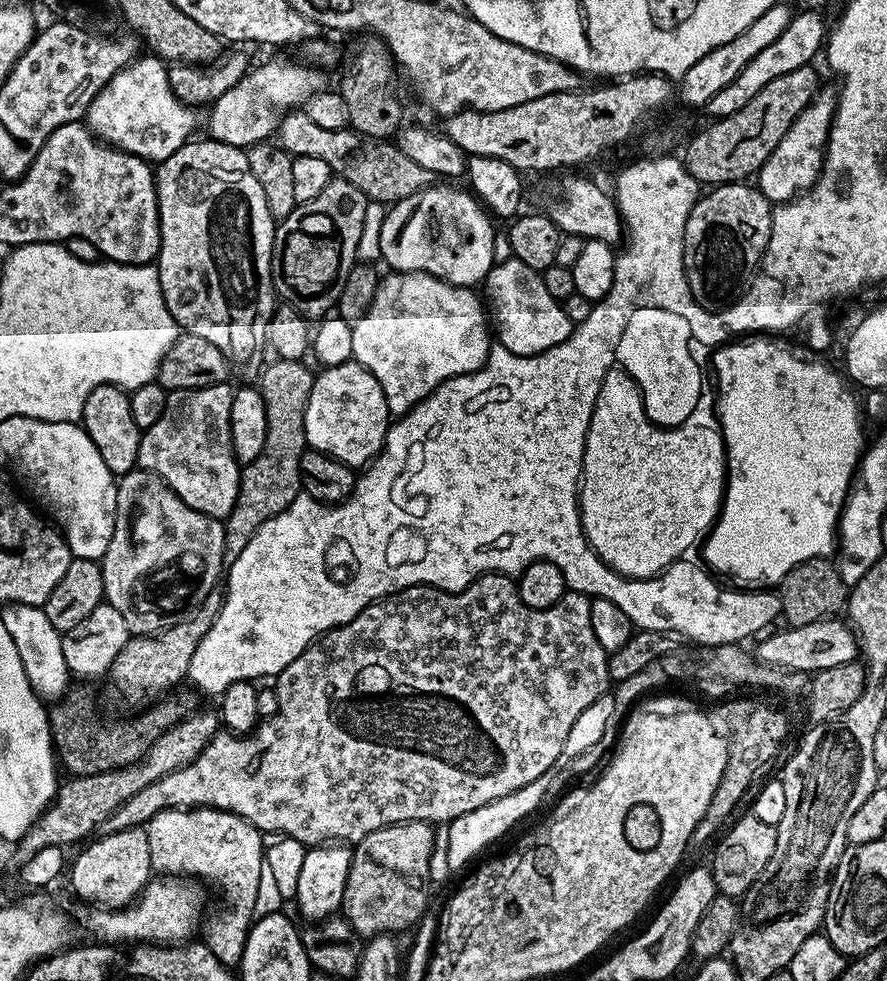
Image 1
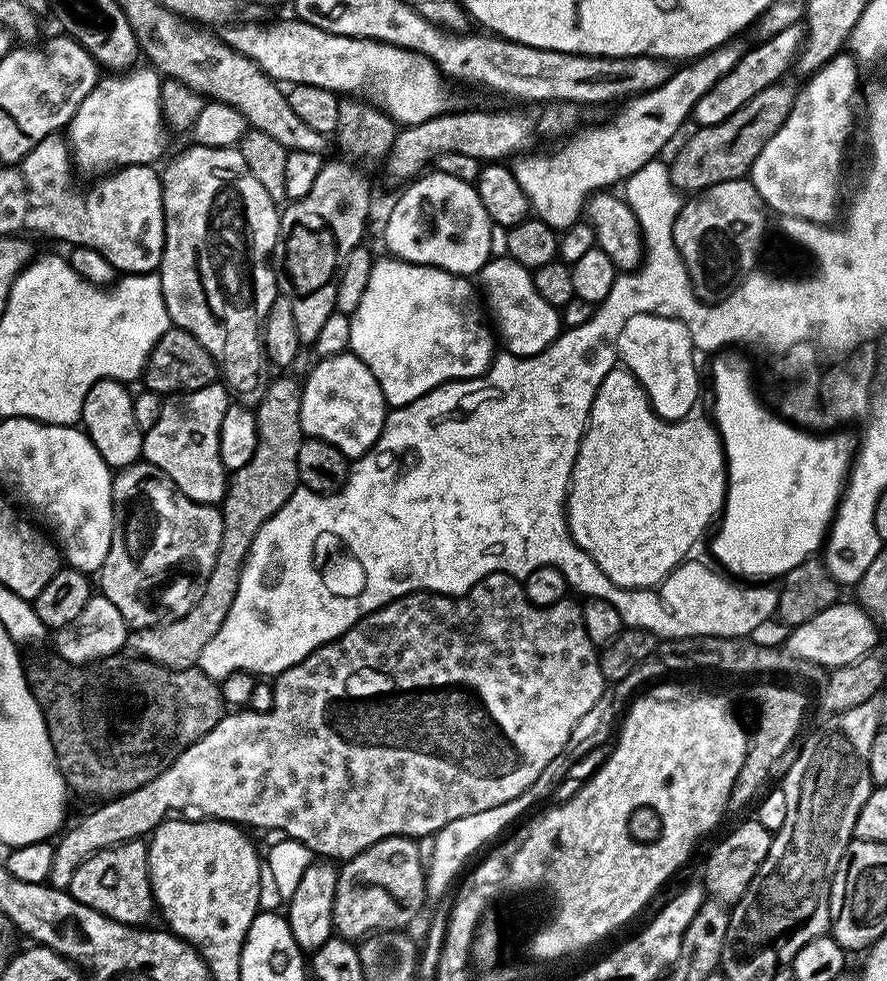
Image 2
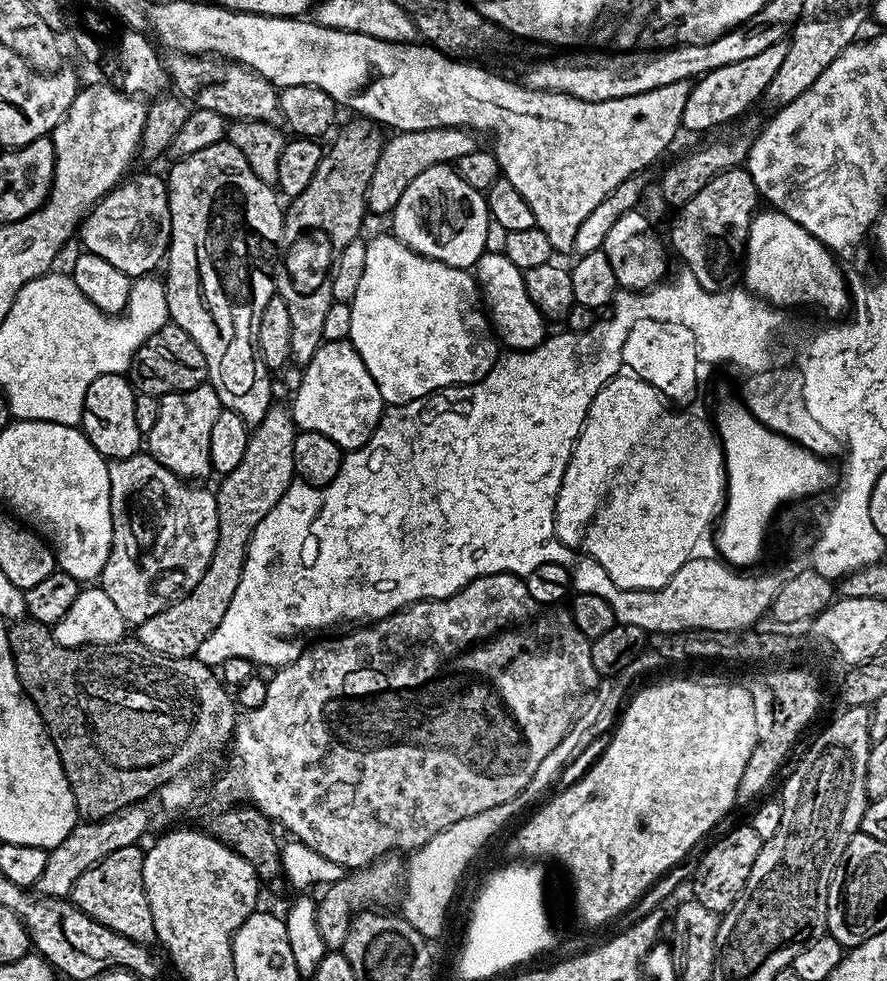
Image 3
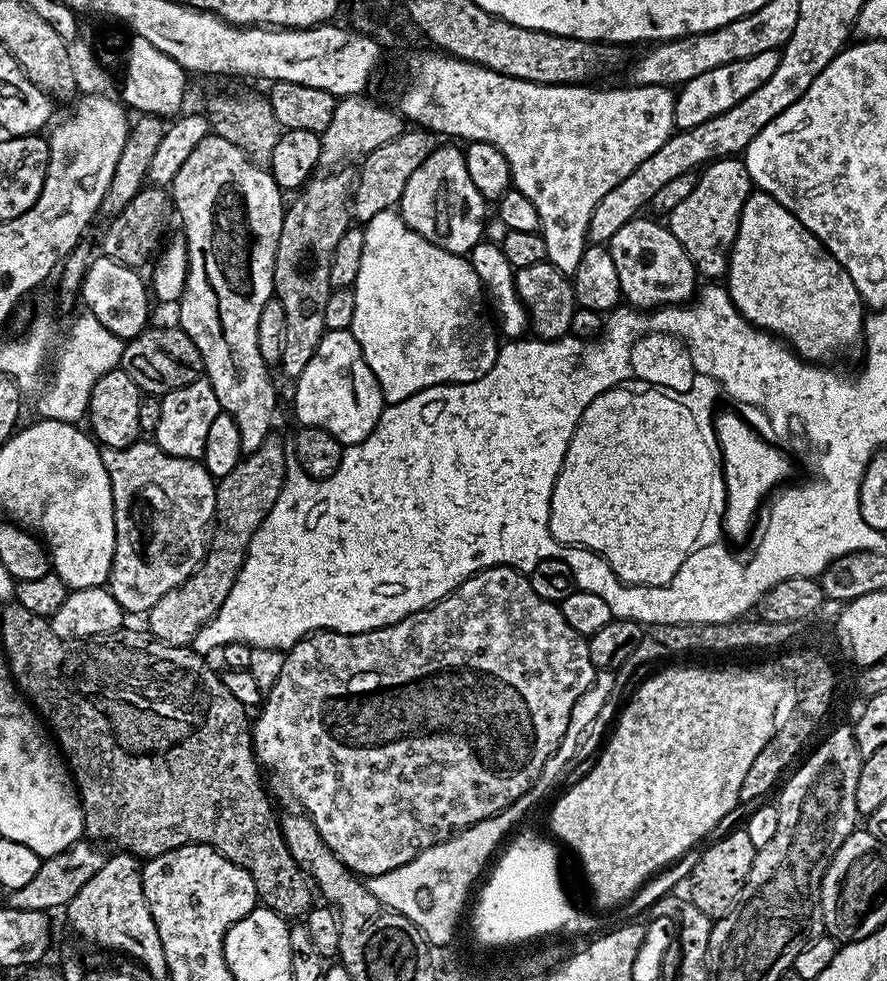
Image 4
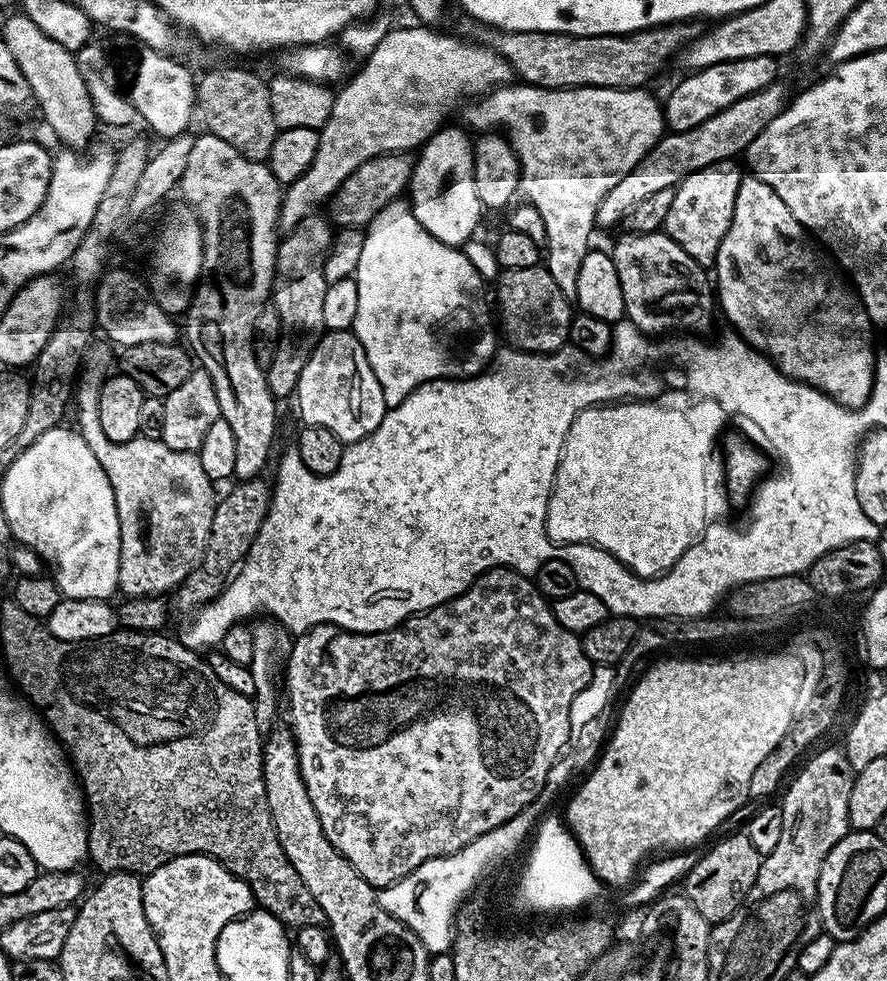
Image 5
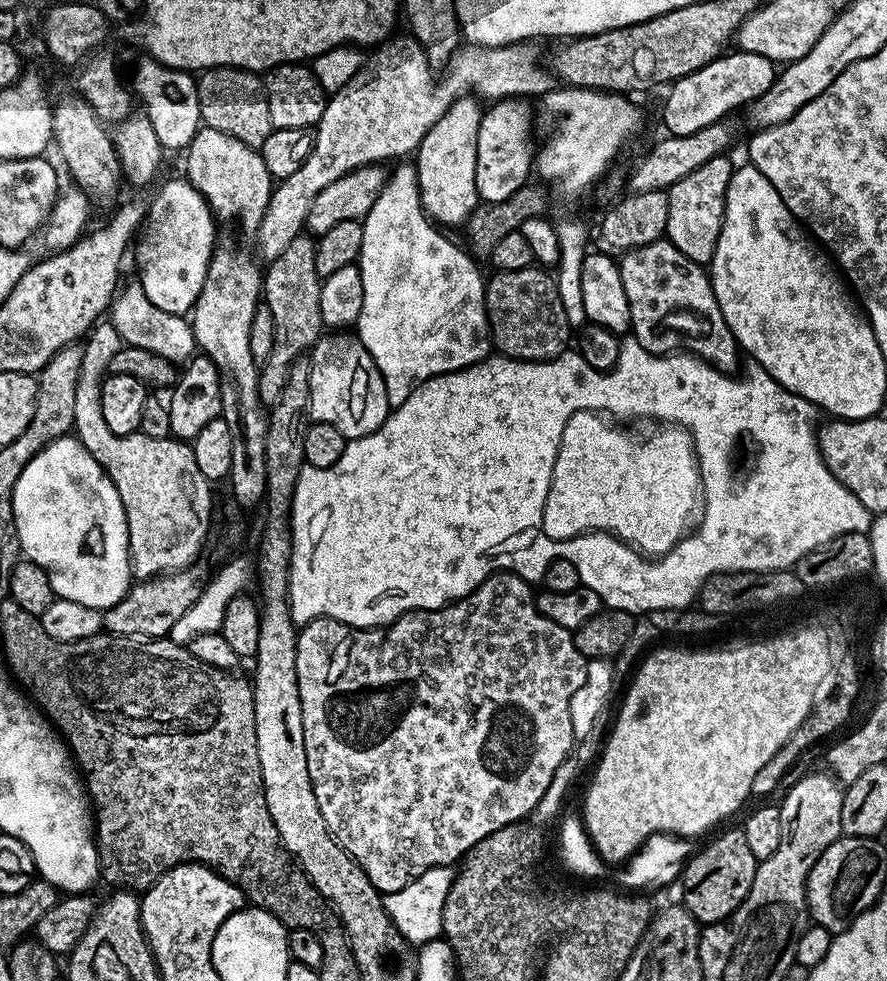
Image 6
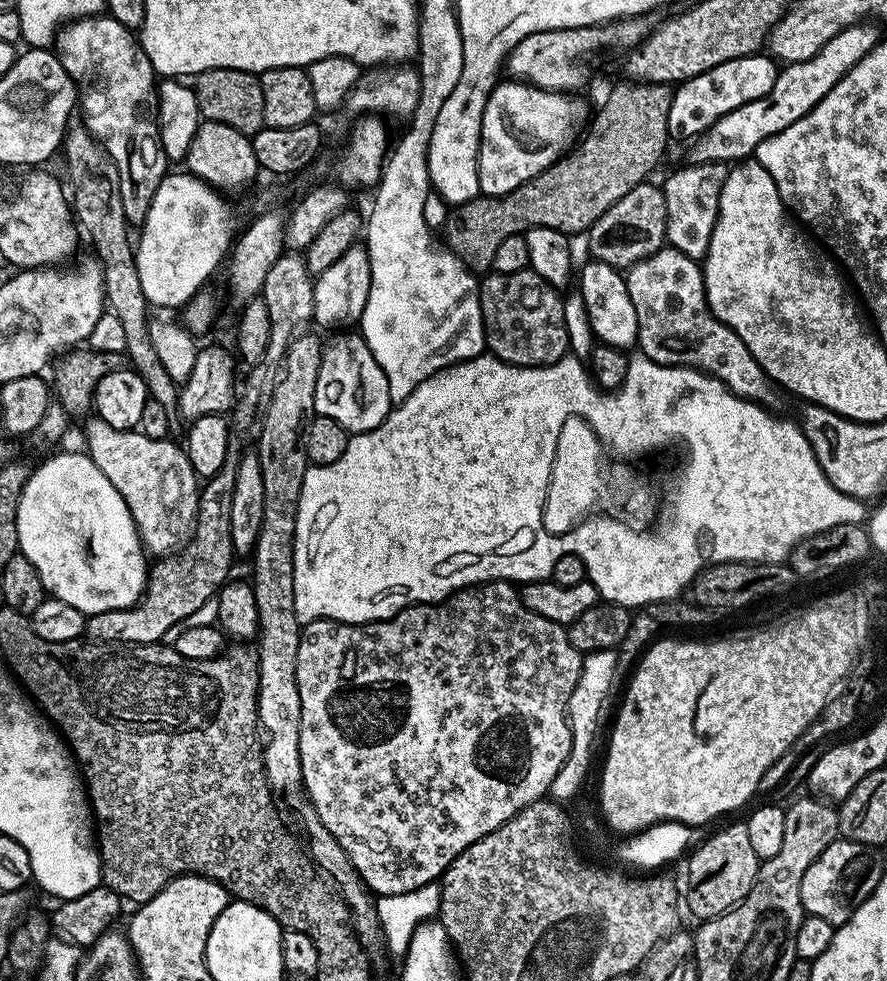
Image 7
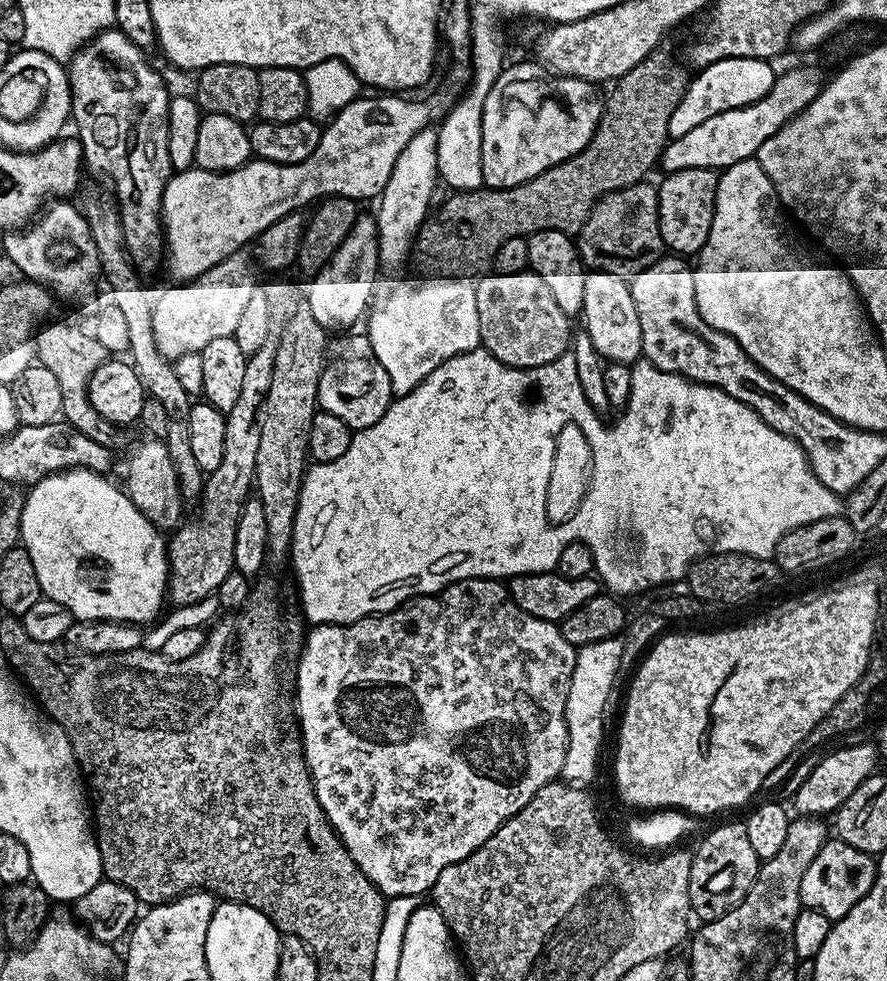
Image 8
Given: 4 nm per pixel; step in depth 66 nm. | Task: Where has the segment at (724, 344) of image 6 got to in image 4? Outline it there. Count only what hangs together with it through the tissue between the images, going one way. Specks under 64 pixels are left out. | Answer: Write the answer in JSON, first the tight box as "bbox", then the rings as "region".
{"bbox":[606,219,698,310],"region":[[[644,219],[626,222],[626,226],[622,226],[622,230],[618,230],[618,234],[614,234],[606,245],[614,258],[614,270],[618,270],[621,297],[631,307],[641,310],[659,310],[691,301],[698,292],[698,273],[694,262],[690,262],[686,250],[682,250],[682,242],[674,238],[667,226]]]}

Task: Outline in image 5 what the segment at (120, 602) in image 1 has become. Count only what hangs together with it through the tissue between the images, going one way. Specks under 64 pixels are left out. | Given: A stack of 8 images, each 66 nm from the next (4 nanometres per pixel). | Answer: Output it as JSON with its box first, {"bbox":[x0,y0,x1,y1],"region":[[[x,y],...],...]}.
{"bbox":[74,348,218,598],"region":[[[96,348],[92,353],[87,353],[84,373],[82,368],[74,388],[74,404],[76,400],[77,408],[75,427],[86,446],[90,446],[94,458],[98,458],[98,466],[106,470],[106,478],[110,478],[110,486],[114,490],[114,506],[118,510],[120,527],[119,591],[124,591],[123,595],[128,598],[156,596],[164,594],[160,592],[167,588],[175,589],[198,566],[210,538],[210,526],[218,496],[217,493],[212,493],[214,482],[206,474],[206,470],[202,470],[202,462],[197,453],[170,450],[170,446],[166,446],[163,440],[151,440],[142,435],[126,442],[110,442],[110,438],[106,438],[102,422],[98,422],[98,398],[100,387],[108,381],[114,368],[114,352],[112,356],[113,349],[108,348]]]}

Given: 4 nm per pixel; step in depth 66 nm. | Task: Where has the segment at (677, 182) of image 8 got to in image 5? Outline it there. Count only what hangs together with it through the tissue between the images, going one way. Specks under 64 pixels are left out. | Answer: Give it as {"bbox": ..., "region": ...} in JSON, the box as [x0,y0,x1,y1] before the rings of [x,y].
{"bbox":[663,160,742,270],"region":[[[723,160],[714,162],[714,166],[694,170],[694,174],[676,185],[674,202],[664,219],[663,231],[705,270],[715,265],[722,238],[726,238],[726,230],[730,230],[730,222],[734,218],[734,198],[738,198],[738,186],[742,179],[738,165],[736,160]]]}

